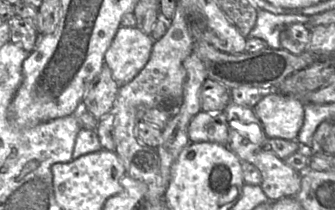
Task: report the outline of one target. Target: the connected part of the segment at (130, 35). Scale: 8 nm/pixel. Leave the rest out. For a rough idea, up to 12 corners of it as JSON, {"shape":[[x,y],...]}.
{"shape":[[120,26],[104,56],[120,86],[150,58],[154,40]]}

